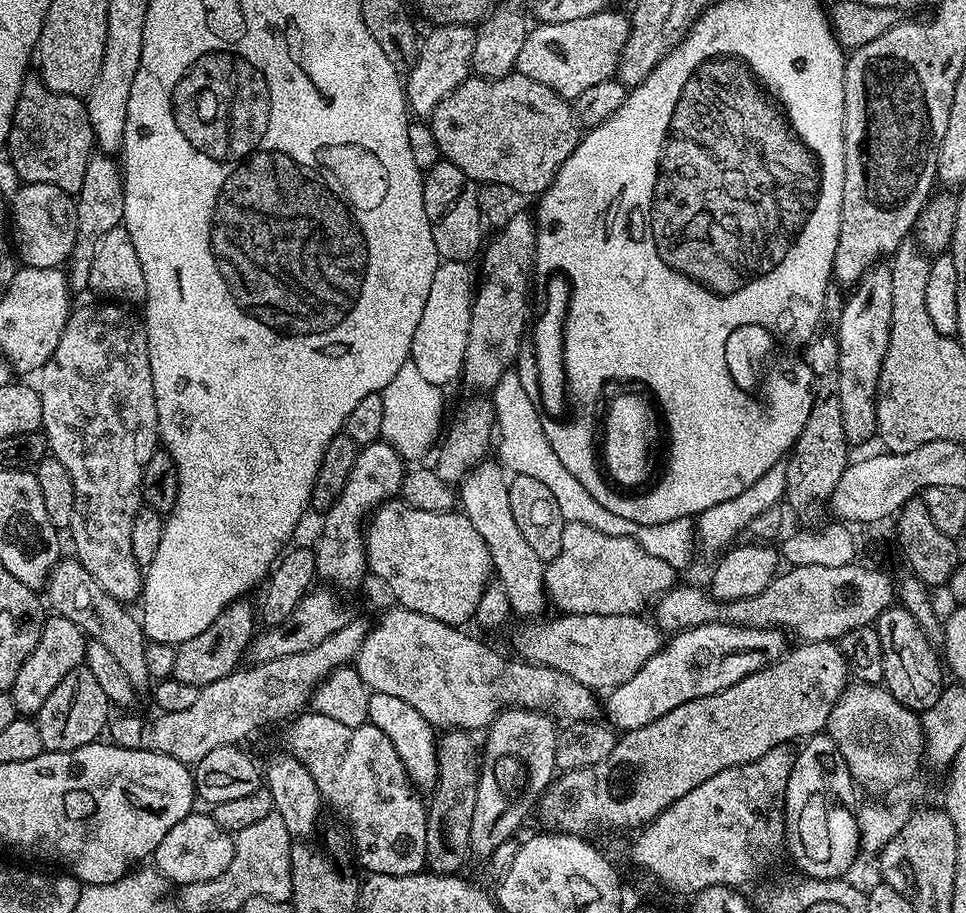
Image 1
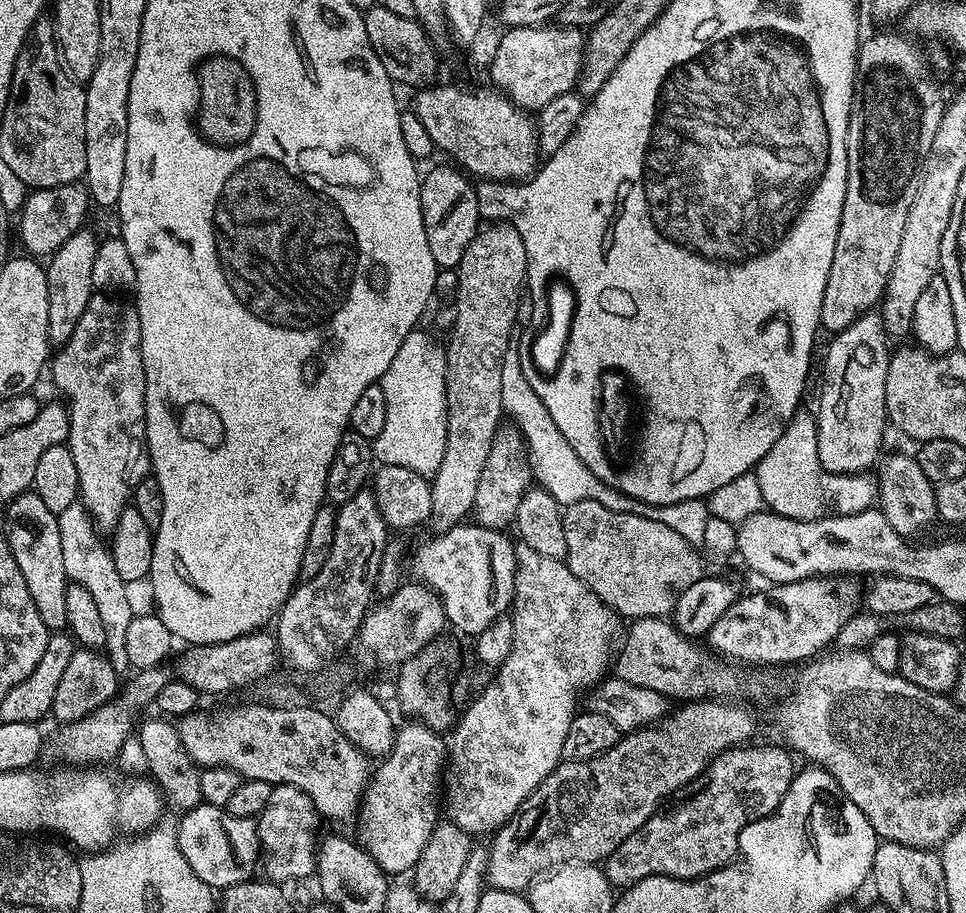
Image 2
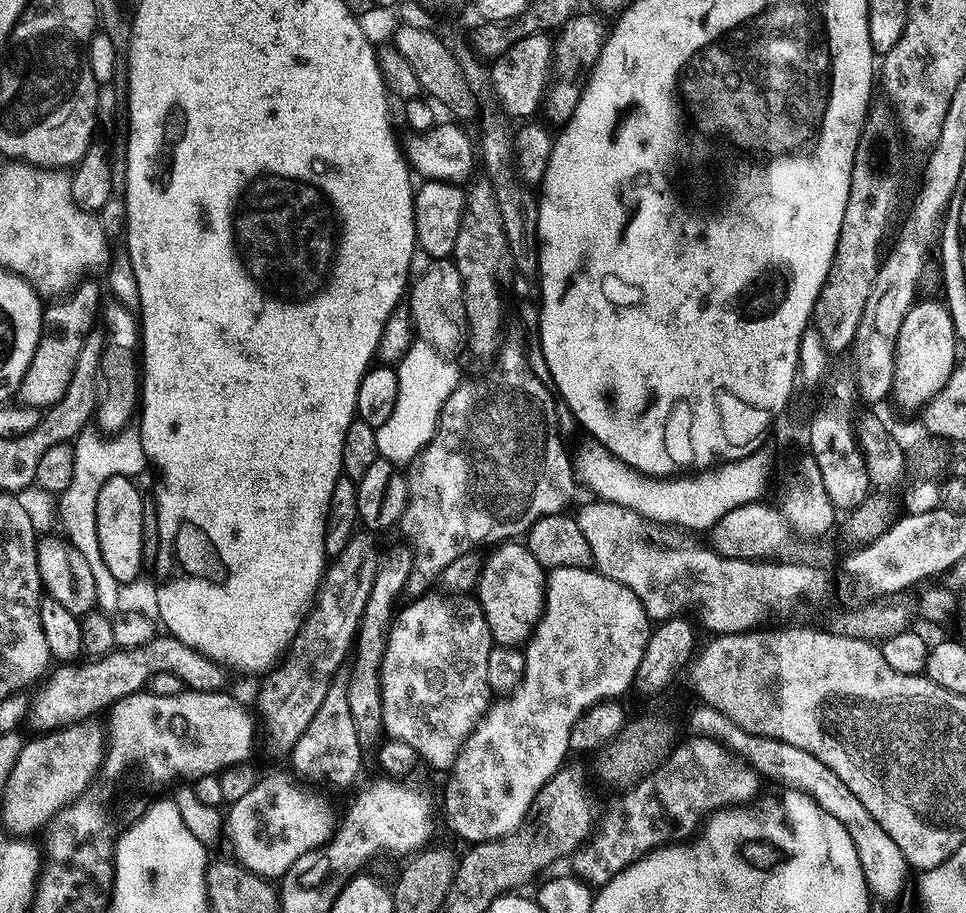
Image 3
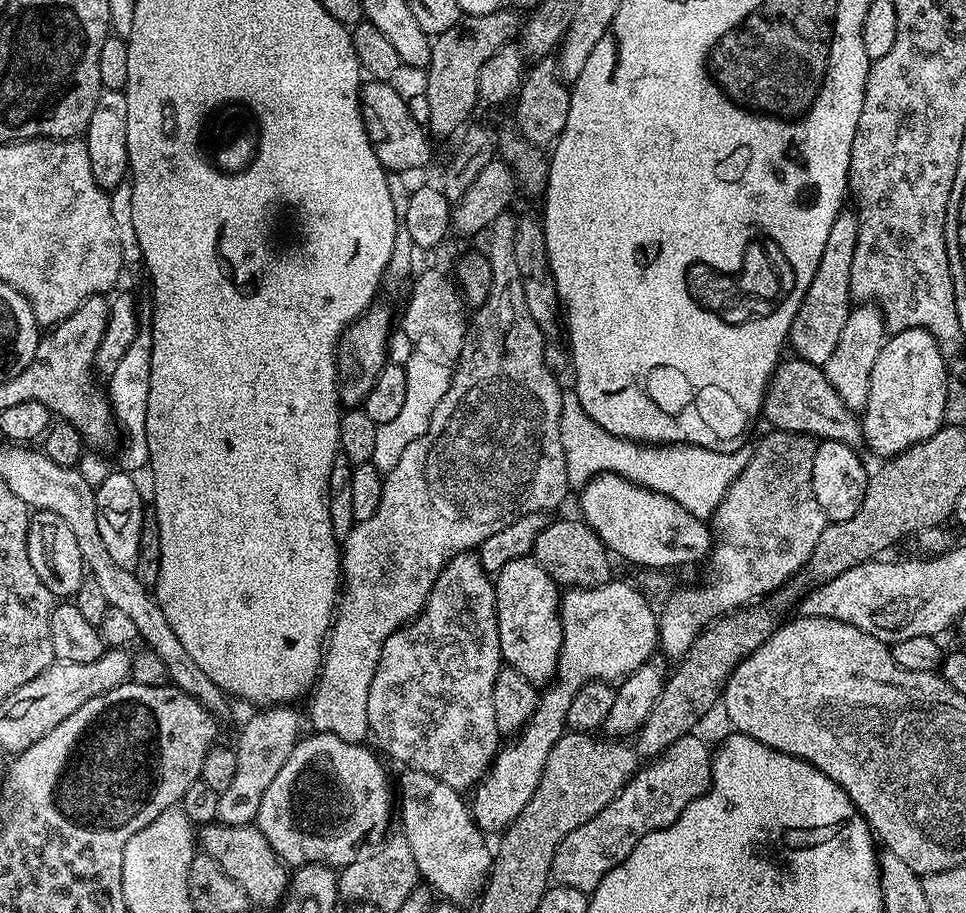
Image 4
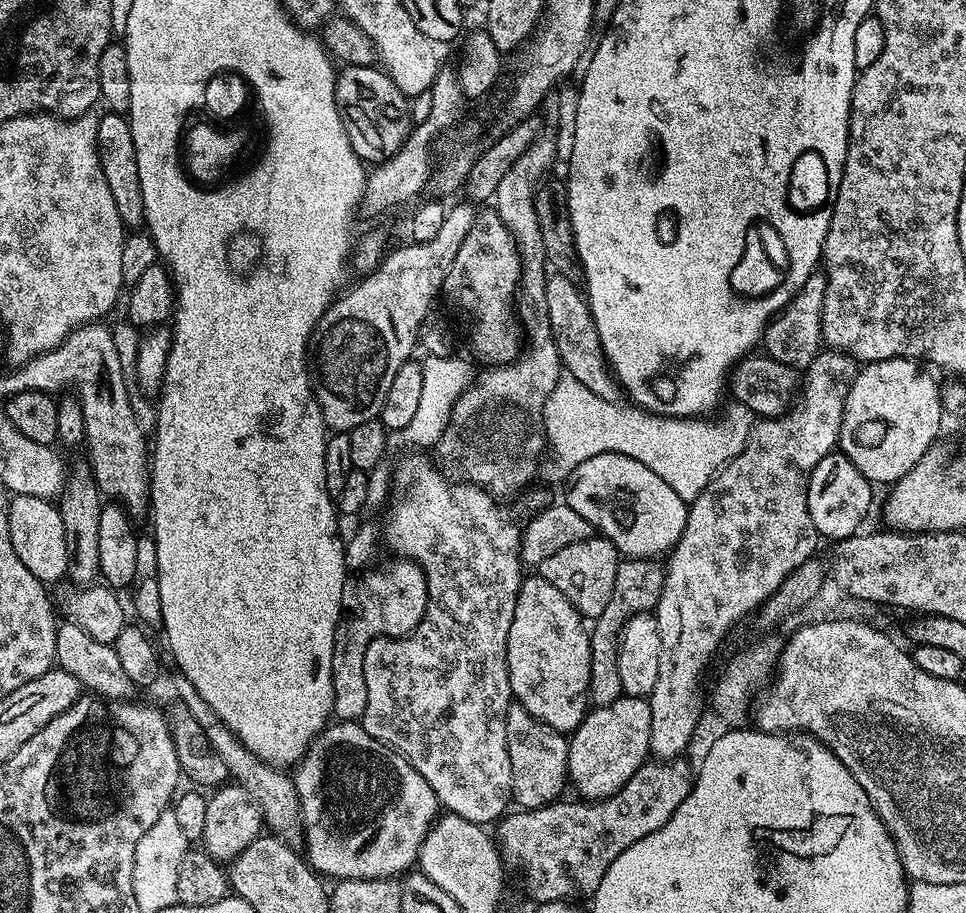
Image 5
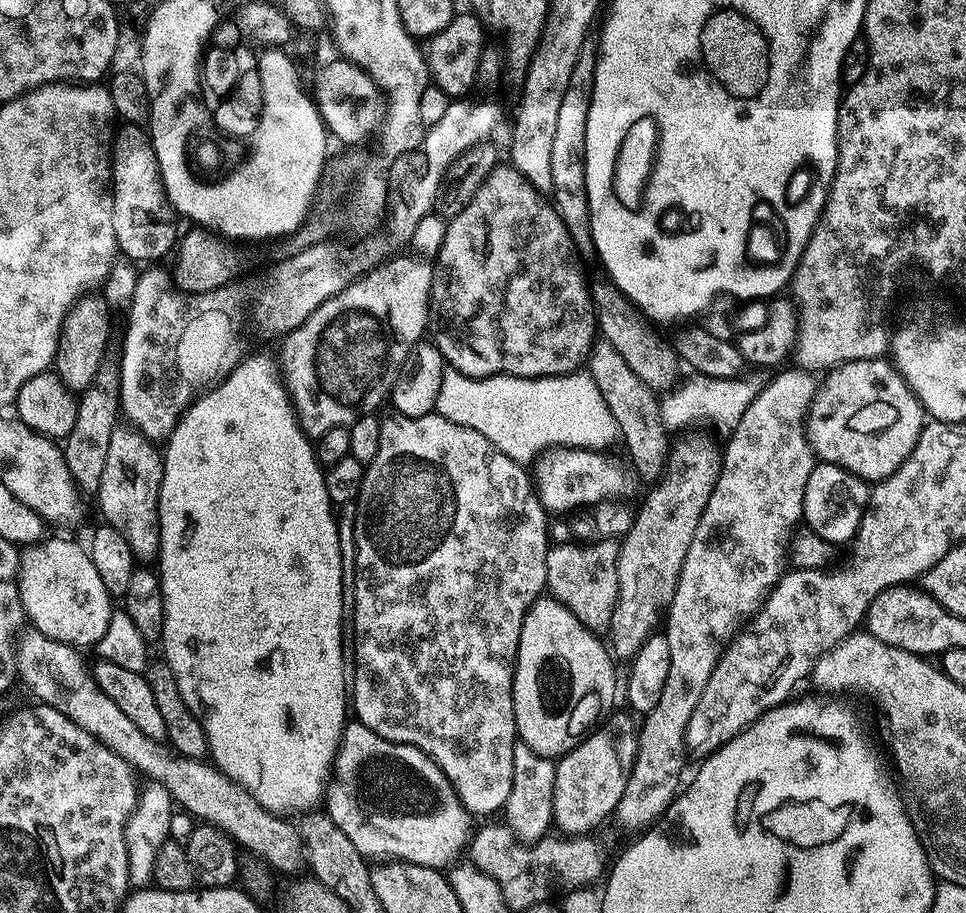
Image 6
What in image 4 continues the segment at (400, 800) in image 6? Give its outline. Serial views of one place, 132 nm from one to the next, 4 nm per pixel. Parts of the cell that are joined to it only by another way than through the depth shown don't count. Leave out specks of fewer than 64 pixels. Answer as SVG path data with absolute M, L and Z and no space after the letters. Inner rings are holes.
M313 731L311 735L308 737L305 735L303 738L297 739L290 758L286 758L286 766L282 766L282 770L278 770L278 775L274 778L274 782L270 782L266 794L262 794L262 806L258 806L258 814L256 815L254 824L255 827L260 829L260 833L266 838L266 842L270 842L270 846L278 853L285 865L326 864L329 868L339 870L365 855L369 850L375 849L384 843L390 832L388 823L391 820L393 823L394 820L394 784L393 781L392 784L388 781L388 772L384 769L383 762L367 748L369 746L367 743L361 742L355 744L349 740L338 738L329 732Z

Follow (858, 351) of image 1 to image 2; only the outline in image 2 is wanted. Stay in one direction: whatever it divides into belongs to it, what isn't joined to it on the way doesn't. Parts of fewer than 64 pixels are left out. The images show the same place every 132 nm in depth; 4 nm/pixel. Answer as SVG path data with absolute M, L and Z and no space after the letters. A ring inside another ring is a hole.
M873 310L859 316L846 330L835 333L824 356L824 385L820 388L820 410L816 416L818 458L828 472L834 474L864 474L868 467L881 459L880 447L884 444L884 428L889 427L886 410L886 370L890 355L890 337L884 330L884 319Z

